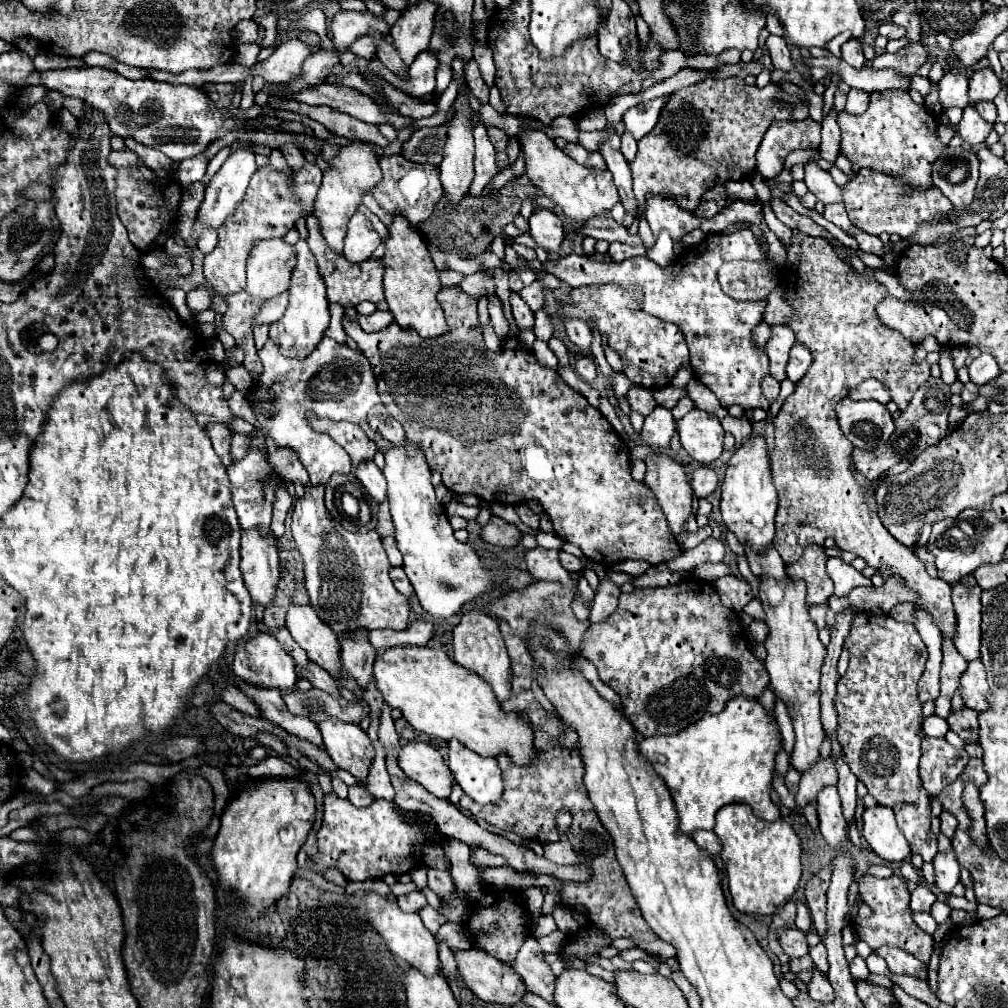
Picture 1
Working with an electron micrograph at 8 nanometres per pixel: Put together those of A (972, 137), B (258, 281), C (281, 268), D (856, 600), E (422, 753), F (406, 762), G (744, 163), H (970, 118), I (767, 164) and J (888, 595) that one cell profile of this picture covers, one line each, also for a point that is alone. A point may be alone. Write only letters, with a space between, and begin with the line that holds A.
A H
B C
D J
E F
G
I

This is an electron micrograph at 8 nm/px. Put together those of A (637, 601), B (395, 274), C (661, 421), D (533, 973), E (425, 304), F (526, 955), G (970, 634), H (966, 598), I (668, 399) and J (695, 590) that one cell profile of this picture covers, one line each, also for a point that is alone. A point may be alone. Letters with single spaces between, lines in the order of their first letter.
A J
B E
C
D F
G H
I

